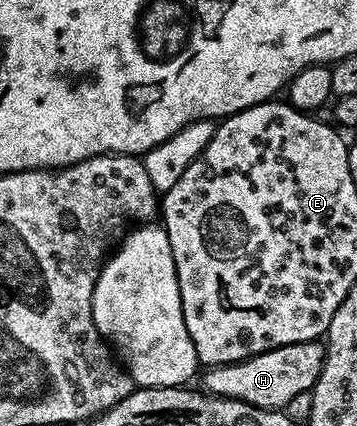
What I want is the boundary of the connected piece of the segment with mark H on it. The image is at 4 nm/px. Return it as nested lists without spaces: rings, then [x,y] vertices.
[[[308,340],[298,344],[288,344],[272,348],[266,352],[261,352],[257,356],[252,356],[246,360],[240,360],[238,364],[218,364],[210,367],[205,376],[204,391],[210,396],[222,396],[228,400],[242,400],[256,408],[271,408],[274,410],[284,410],[287,402],[295,398],[295,394],[312,392],[319,374],[323,370],[325,361],[325,344],[321,340]]]

